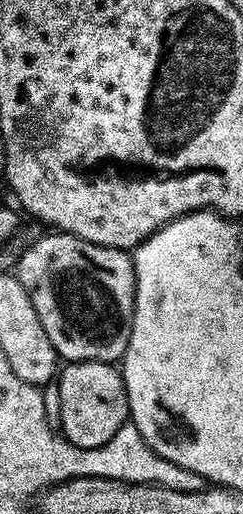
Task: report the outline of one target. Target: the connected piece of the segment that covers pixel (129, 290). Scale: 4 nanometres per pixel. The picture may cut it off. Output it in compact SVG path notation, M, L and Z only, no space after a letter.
M46 232L20 256L16 277L24 284L59 359L111 364L121 360L132 332L136 285L134 259L127 251L97 246L75 234Z

